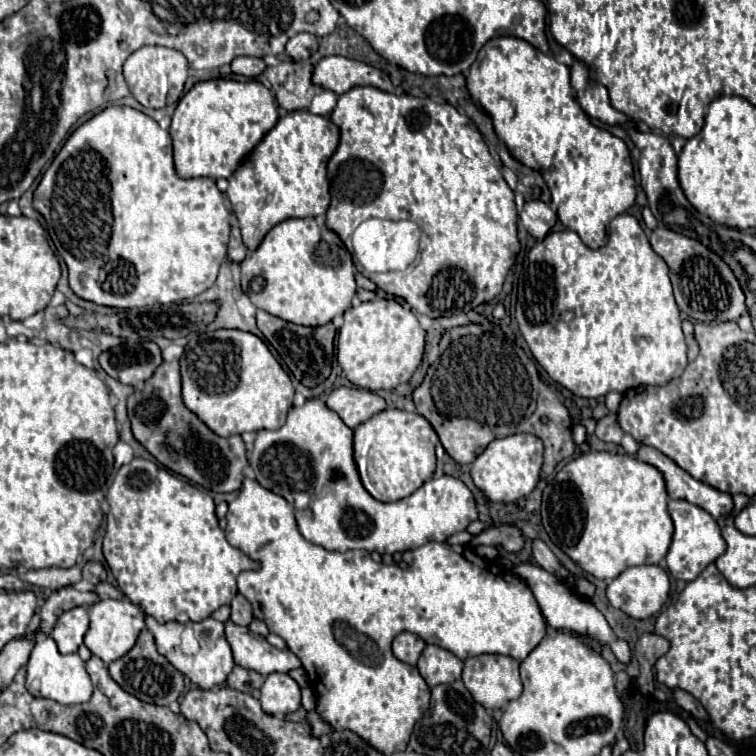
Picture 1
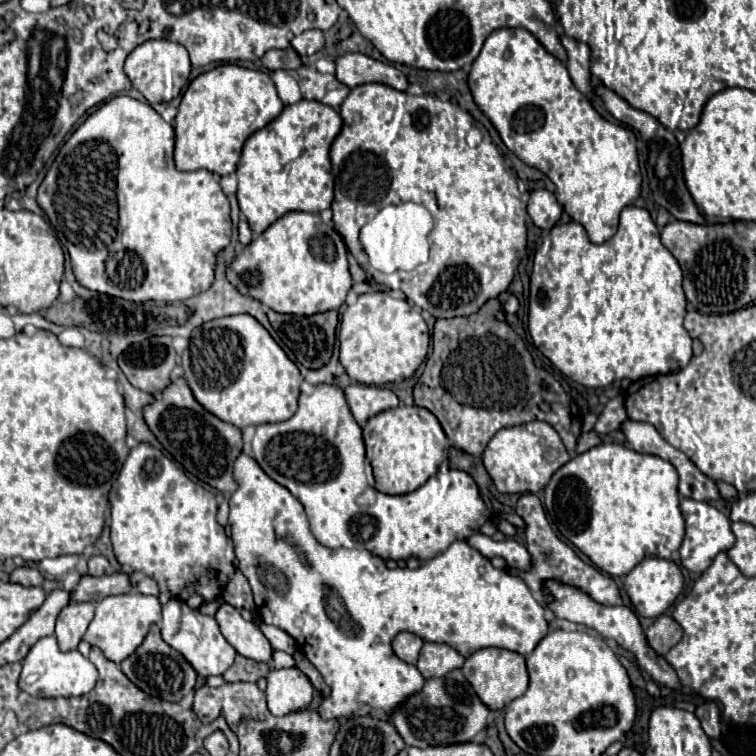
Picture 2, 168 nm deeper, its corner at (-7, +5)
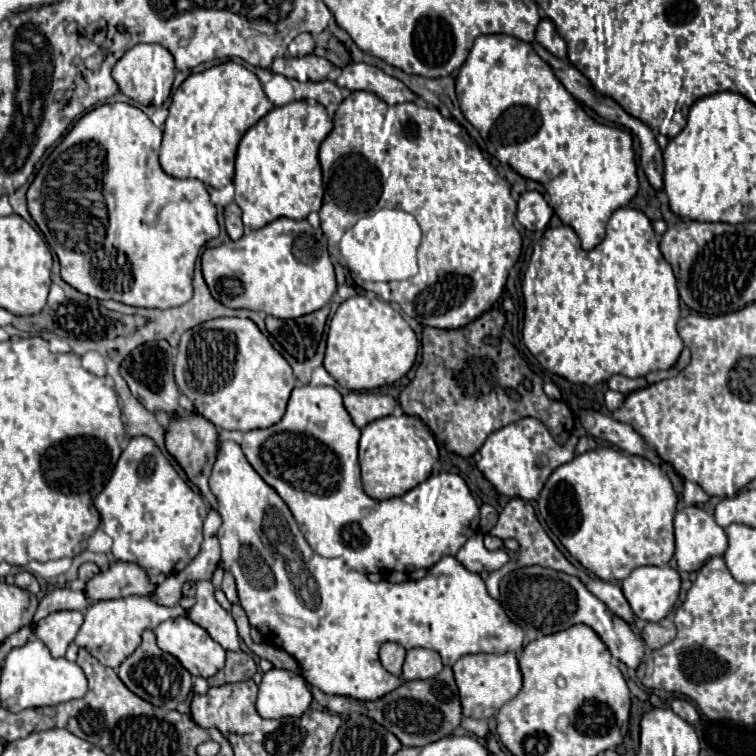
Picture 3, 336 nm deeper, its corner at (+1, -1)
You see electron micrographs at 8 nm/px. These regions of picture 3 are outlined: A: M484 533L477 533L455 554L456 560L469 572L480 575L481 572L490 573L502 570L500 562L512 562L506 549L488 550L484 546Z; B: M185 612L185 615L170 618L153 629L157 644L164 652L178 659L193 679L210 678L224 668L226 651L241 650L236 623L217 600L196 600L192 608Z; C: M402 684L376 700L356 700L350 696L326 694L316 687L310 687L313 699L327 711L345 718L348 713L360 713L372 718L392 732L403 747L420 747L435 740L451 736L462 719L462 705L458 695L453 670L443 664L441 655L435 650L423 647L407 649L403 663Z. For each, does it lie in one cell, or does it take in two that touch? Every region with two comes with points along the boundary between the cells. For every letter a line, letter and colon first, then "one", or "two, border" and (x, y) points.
A: one
B: two, border (184, 617), (197, 623), (225, 651)
C: two, border (444, 665), (437, 673), (430, 677), (403, 681)

